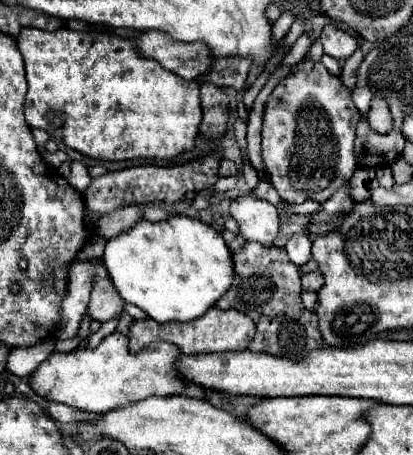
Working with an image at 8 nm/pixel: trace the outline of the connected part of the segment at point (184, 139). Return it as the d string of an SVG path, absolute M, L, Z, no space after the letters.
M27 29L21 31L17 37L17 47L23 55L25 63L25 77L27 77L27 95L25 95L25 119L31 127L45 129L53 141L61 141L67 147L89 155L93 159L103 159L103 161L127 161L127 159L173 159L185 149L191 149L197 133L199 133L199 123L201 123L201 101L199 101L199 83L197 81L185 81L183 77L163 69L155 59L147 59L137 53L135 43L125 37L115 37L107 33L95 33L95 31L73 31L73 29L57 29L57 31L41 31L41 29Z

